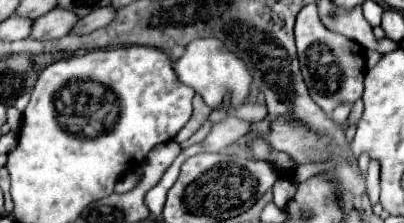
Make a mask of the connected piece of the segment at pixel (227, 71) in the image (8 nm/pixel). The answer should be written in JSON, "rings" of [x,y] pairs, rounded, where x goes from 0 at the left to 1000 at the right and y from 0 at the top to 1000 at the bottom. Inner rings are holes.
{"rings":[[[545,175],[475,184],[460,211],[460,238],[431,283],[431,318],[455,381],[470,381],[485,417],[495,417],[505,435],[505,462],[520,489],[540,489],[540,480],[579,489],[579,480],[609,462],[609,444],[619,426],[624,336],[614,327],[604,274],[594,274],[594,256],[584,256],[574,229],[564,229]],[[559,435],[569,435],[569,471],[554,471]]]}

